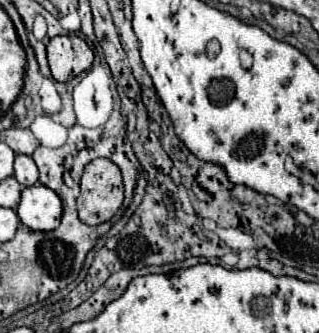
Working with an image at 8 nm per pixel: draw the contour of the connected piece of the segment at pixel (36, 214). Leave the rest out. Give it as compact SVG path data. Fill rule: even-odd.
M43 184L25 188L21 194L21 202L17 206L19 220L27 228L39 230L39 232L49 232L55 226L59 226L61 212L63 212L63 206L59 196Z

